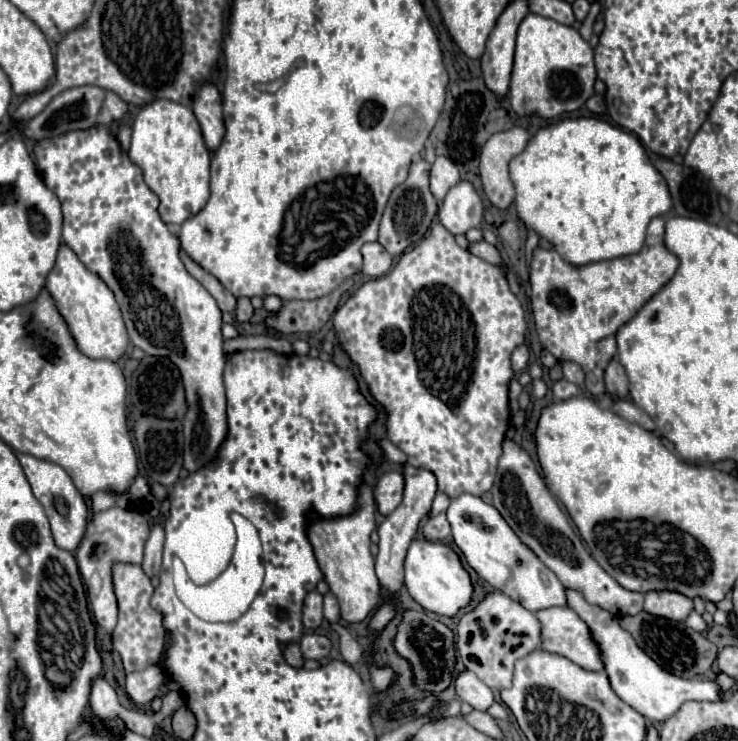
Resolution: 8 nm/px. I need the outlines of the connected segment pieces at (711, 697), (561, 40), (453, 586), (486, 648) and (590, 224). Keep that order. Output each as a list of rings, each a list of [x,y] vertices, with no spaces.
[[[565,589],[567,595],[567,607],[573,609],[589,627],[591,639],[597,643],[601,651],[603,671],[609,677],[611,689],[617,693],[619,699],[623,699],[627,705],[631,705],[635,711],[639,711],[645,719],[651,721],[665,721],[673,717],[679,707],[685,701],[715,701],[719,699],[719,685],[715,681],[697,681],[697,679],[683,679],[673,673],[665,673],[635,641],[633,635],[625,629],[621,629],[619,619],[613,617],[609,611],[601,609],[599,605],[589,605],[581,593],[575,589]]]
[[[529,13],[521,21],[509,83],[509,103],[517,115],[537,113],[539,117],[553,119],[577,111],[593,95],[595,79],[593,49],[577,29],[535,13]]]
[[[415,539],[409,545],[405,557],[405,587],[421,607],[445,617],[453,617],[461,607],[465,607],[473,593],[471,579],[459,557],[447,545],[427,539]]]
[[[491,591],[477,603],[477,607],[465,613],[457,623],[457,653],[463,665],[473,671],[485,685],[499,691],[511,685],[513,661],[525,657],[533,649],[541,647],[541,623],[521,603],[511,597]]]
[[[565,117],[541,127],[525,151],[509,163],[515,185],[515,207],[521,223],[555,245],[555,251],[573,265],[585,265],[639,253],[653,217],[671,211],[673,201],[663,175],[651,165],[643,143],[633,135],[597,117]]]

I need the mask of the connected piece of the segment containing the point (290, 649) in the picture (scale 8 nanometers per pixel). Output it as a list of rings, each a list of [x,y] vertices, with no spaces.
[[[289,643],[287,649],[285,649],[285,659],[291,667],[303,667],[303,655],[301,655],[301,649],[297,643]]]

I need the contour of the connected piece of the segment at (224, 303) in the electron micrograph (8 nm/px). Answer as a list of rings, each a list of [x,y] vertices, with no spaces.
[[[181,249],[181,261],[185,263],[187,271],[213,295],[213,299],[217,301],[217,305],[219,305],[221,311],[233,311],[237,307],[237,299],[211,273],[207,273],[205,269],[201,269],[183,249]]]

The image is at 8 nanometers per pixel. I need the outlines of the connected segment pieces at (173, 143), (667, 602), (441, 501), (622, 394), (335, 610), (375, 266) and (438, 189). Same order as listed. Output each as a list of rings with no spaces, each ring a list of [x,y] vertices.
[[[157,99],[145,105],[133,123],[133,137],[131,137],[131,149],[129,149],[129,159],[141,167],[143,177],[147,187],[159,197],[159,215],[167,225],[181,225],[185,219],[197,215],[207,199],[209,199],[209,161],[211,153],[205,147],[199,123],[193,115],[193,111],[181,103],[167,101],[167,99]]]
[[[669,591],[645,593],[643,609],[647,613],[653,613],[665,619],[685,621],[687,615],[693,611],[693,599],[685,597],[683,593],[669,593]]]
[[[437,493],[435,499],[433,499],[433,507],[429,511],[429,517],[435,517],[435,515],[443,513],[447,507],[449,507],[449,497],[445,493]]]
[[[613,359],[609,363],[609,367],[605,369],[605,385],[607,385],[607,391],[613,395],[613,397],[619,397],[619,399],[625,399],[629,395],[629,381],[627,381],[627,373],[623,369],[623,365]]]
[[[331,591],[323,595],[323,615],[325,615],[325,619],[331,621],[331,623],[339,621],[339,605],[337,605],[337,599],[333,597]]]
[[[365,243],[361,247],[361,253],[363,253],[363,273],[369,277],[385,275],[393,265],[393,257],[379,243]]]
[[[439,155],[431,167],[431,193],[437,201],[445,197],[445,193],[459,181],[459,171],[453,161]]]

